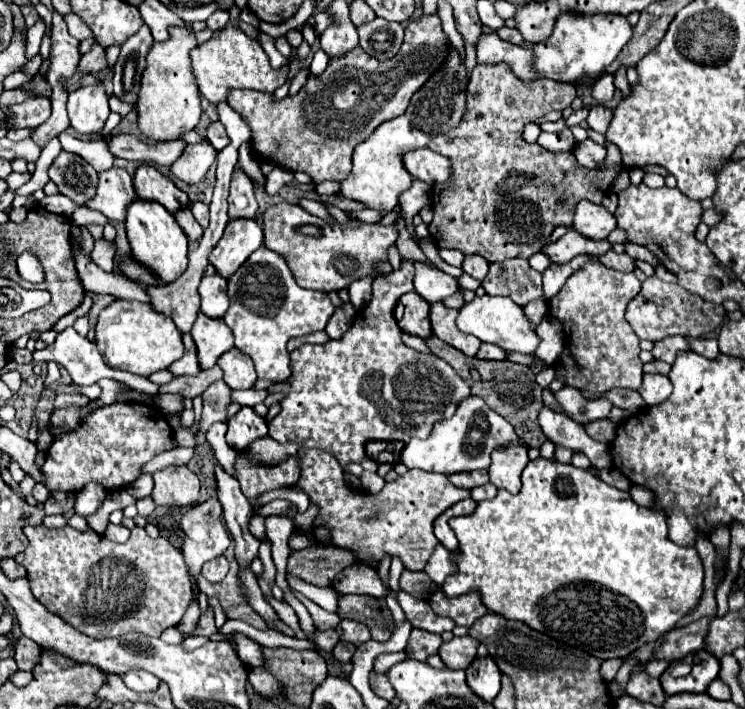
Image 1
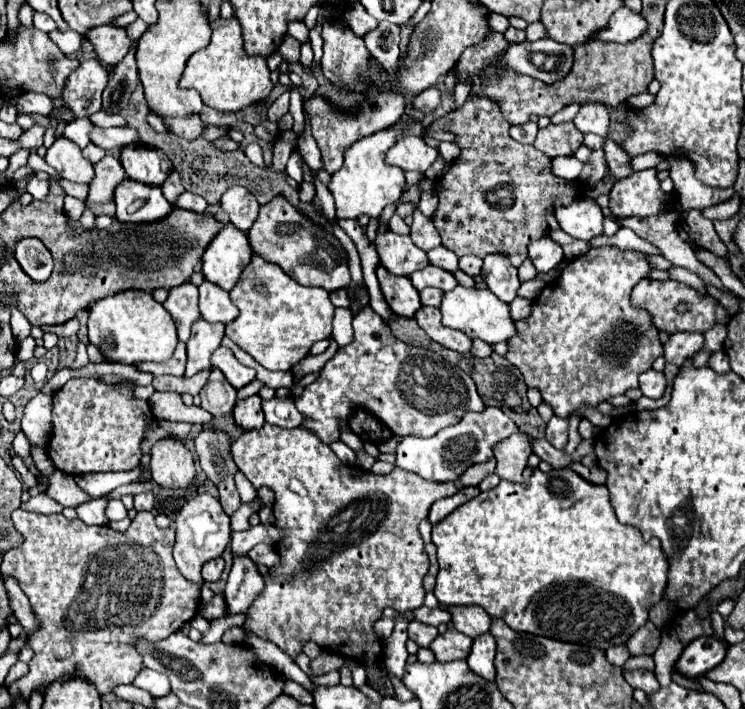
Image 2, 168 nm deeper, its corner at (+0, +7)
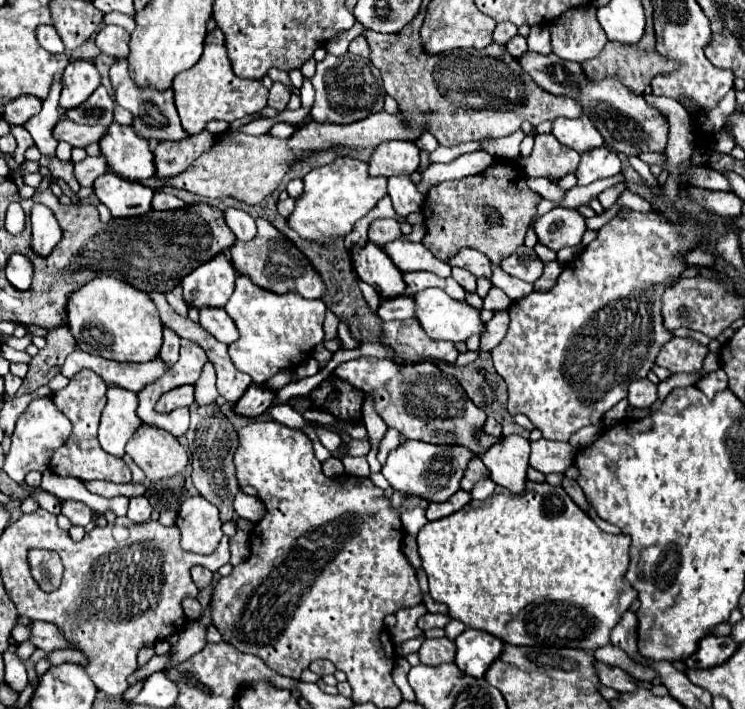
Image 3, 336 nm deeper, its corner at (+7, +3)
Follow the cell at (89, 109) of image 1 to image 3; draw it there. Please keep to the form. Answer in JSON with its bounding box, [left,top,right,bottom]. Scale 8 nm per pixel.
[61,60,101,108]

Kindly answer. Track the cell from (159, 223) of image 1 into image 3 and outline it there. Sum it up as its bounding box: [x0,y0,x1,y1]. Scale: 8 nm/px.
[93,172,153,218]

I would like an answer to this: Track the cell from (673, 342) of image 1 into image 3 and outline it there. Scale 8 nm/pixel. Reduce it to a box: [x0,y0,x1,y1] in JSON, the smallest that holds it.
[655,338,709,374]

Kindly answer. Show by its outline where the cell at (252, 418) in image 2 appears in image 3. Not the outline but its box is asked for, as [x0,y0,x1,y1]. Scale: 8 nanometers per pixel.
[235,384,277,416]

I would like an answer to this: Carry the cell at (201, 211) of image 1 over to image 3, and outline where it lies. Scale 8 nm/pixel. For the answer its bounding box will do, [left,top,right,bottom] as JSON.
[151,192,185,210]

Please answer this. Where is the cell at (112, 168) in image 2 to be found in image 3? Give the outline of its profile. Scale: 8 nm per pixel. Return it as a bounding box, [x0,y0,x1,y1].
[73,156,107,186]

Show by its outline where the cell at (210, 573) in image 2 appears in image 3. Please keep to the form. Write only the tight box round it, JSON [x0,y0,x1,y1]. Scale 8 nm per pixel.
[191,566,213,590]

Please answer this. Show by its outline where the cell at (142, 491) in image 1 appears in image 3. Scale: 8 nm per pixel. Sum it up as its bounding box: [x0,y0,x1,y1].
[61,500,91,526]

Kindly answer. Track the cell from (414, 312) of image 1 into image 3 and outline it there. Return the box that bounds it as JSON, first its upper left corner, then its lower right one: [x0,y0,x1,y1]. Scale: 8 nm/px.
[349,242,407,298]

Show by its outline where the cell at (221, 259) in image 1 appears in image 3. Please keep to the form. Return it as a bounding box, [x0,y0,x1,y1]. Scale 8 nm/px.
[181,254,237,310]

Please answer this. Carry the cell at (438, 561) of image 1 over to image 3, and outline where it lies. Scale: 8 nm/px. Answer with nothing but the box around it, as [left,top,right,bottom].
[401,506,427,534]

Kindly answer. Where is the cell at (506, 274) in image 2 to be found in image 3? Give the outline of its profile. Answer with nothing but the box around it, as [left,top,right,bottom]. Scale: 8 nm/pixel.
[447,248,491,278]

